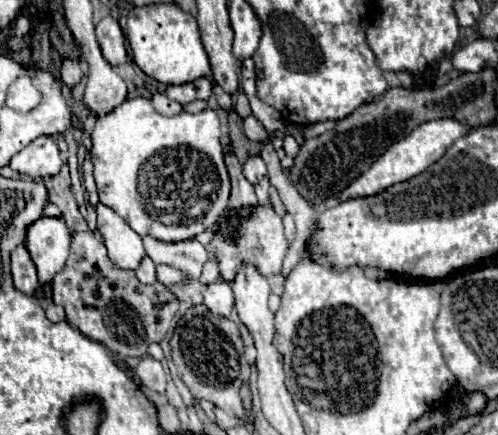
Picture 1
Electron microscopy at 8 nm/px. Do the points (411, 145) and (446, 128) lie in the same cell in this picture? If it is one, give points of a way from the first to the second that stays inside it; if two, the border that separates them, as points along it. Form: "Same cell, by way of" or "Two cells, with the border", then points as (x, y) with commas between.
Same cell, by way of (429, 137)

